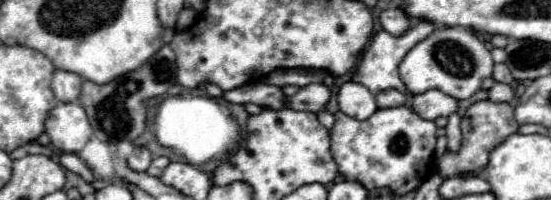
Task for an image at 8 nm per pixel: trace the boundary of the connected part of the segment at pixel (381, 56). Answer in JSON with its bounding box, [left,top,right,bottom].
[353,18,435,94]

